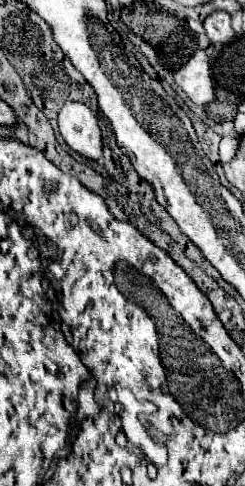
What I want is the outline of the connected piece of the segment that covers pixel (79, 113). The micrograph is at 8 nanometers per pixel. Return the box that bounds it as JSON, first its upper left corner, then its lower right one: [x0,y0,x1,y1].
[58,103,102,159]

